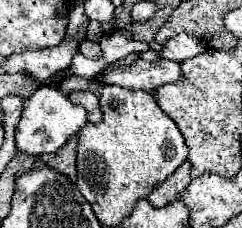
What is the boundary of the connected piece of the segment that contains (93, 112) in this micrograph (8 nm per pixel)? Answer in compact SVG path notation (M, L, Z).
M90 90L72 92L68 98L70 98L72 104L78 104L78 106L86 108L86 112L88 112L88 122L100 122L102 112L100 112L100 106L98 106L98 96L96 96L94 92L90 92Z

